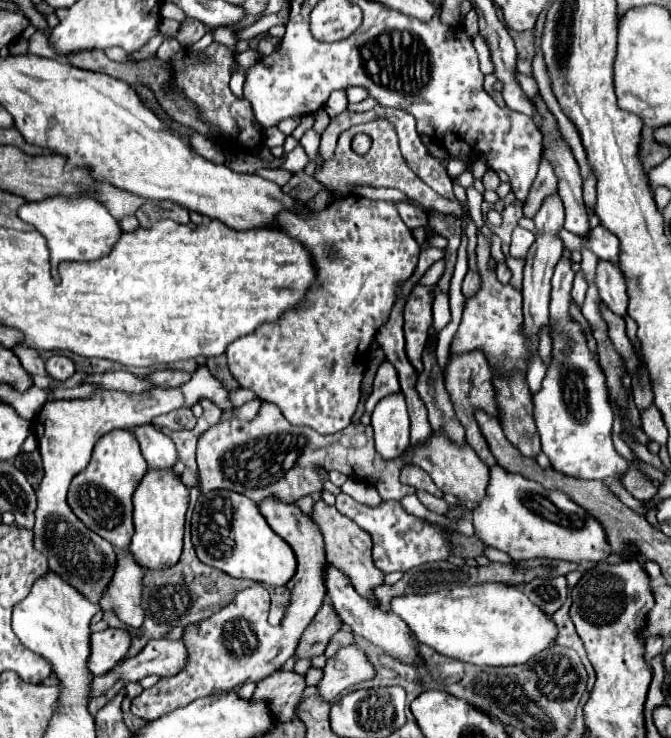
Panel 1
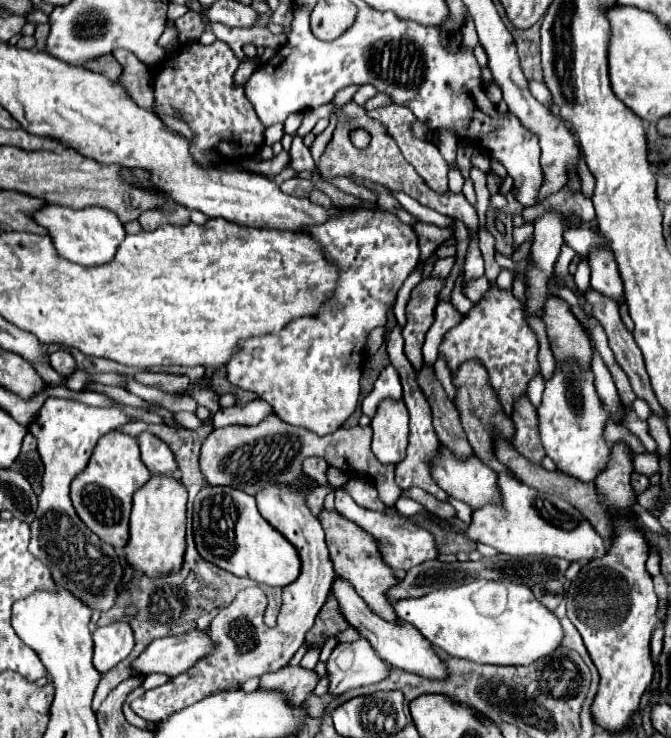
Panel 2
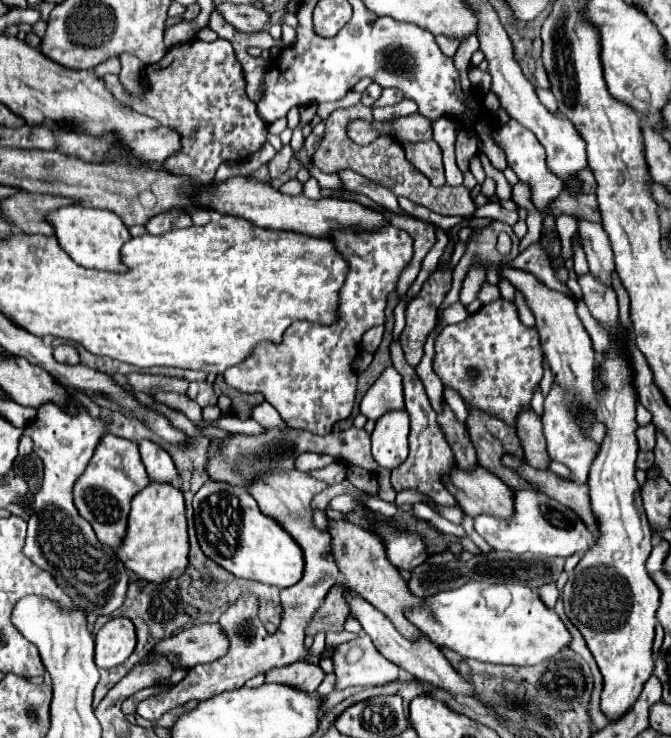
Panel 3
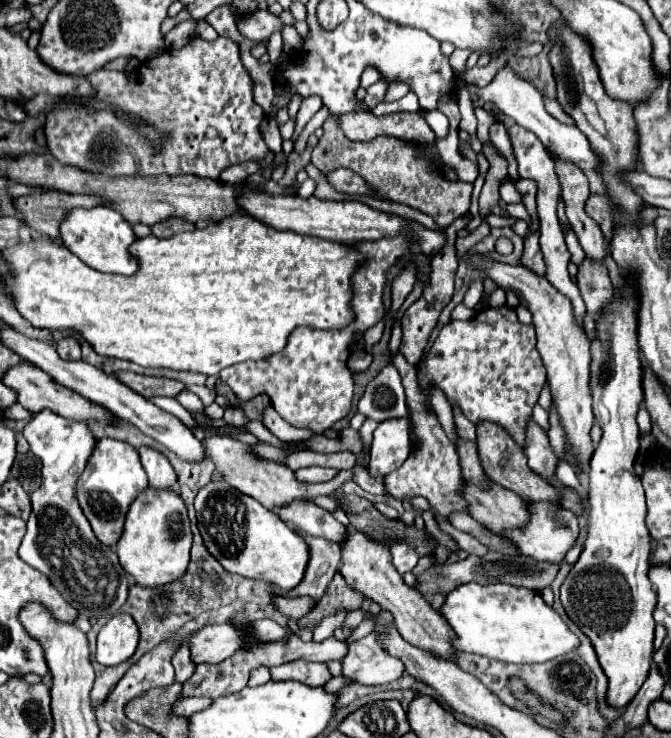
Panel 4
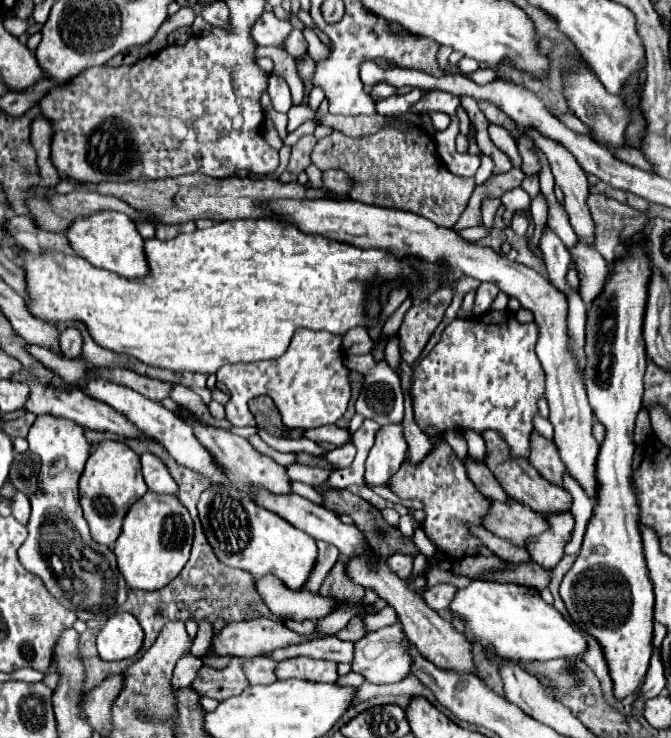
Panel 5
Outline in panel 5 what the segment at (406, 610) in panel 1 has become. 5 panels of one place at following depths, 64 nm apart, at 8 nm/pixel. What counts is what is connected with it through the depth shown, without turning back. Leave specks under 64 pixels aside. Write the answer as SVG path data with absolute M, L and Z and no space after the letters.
M474 580L466 588L456 590L448 610L458 614L462 622L462 632L468 642L478 644L484 650L494 650L496 656L512 662L538 662L578 656L586 650L584 636L576 632L554 606L546 604L540 592L534 588Z

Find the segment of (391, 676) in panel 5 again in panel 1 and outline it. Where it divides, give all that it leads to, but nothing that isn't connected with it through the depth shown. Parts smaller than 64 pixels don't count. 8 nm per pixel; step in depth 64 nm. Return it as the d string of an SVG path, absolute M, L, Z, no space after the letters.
M356 646L342 648L336 658L328 660L322 668L322 680L316 684L318 698L332 702L344 690L356 686L362 680L374 678L374 666Z

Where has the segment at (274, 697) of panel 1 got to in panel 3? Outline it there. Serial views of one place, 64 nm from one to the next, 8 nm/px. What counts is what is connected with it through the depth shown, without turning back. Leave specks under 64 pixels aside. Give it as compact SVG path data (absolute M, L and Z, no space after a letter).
M294 662L292 666L274 668L266 674L266 682L300 686L300 690L308 690L308 694L314 694L322 680L324 680L324 672L320 670L320 666L312 666L306 662Z

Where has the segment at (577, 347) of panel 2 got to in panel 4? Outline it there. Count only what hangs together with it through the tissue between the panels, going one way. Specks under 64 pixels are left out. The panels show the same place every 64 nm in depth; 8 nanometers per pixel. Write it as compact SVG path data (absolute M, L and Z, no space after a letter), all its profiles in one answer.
M492 262L492 266L486 266L486 274L492 280L496 280L500 288L516 292L520 302L532 312L534 328L538 336L538 352L548 370L552 400L556 402L570 448L576 454L580 454L576 456L580 458L580 464L588 464L594 452L594 446L590 440L590 428L594 424L594 414L592 414L592 394L588 386L588 362L592 360L592 354L588 354L588 336L584 328L576 322L570 300L564 294L560 294L546 278L536 276L532 270L520 264L510 266L510 264Z

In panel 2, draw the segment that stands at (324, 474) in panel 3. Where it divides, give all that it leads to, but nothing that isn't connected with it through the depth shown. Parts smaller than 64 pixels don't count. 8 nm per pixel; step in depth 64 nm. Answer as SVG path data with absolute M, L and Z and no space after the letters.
M328 468L326 476L328 476L330 486L334 486L334 488L340 488L340 486L342 486L342 484L346 484L346 480L348 480L348 474L344 474L342 470L338 470L336 468Z

